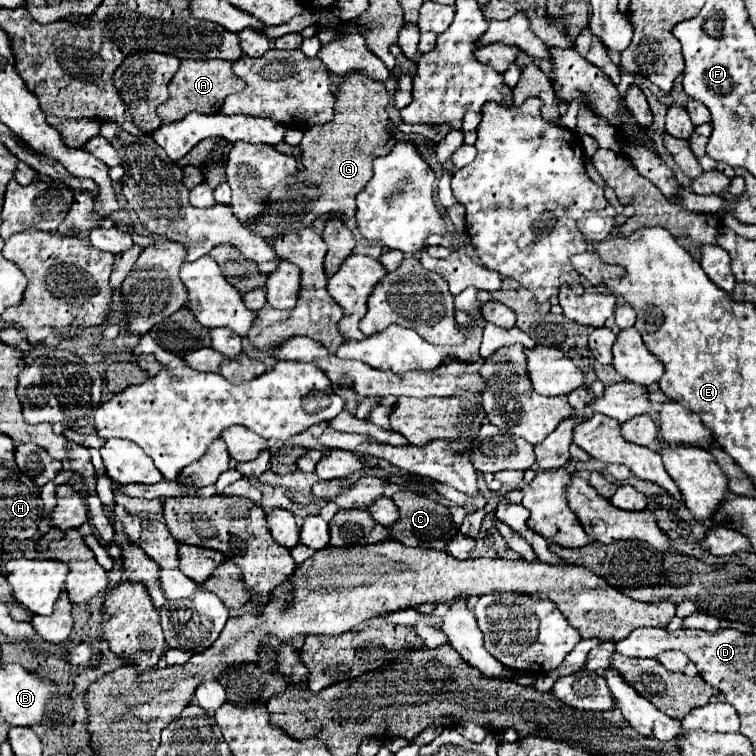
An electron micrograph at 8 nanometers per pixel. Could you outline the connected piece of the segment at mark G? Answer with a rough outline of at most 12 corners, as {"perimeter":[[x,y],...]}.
{"perimeter":[[348,74],[334,122],[300,142],[302,170],[270,192],[252,232],[354,218],[372,158],[396,138],[384,84]]}

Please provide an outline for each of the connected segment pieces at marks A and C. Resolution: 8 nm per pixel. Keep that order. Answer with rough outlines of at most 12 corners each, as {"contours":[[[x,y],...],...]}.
{"contours":[[[182,60],[162,122],[216,114],[244,90],[226,60]],[[400,490],[390,528],[404,546],[444,550],[458,534],[434,498]]]}

